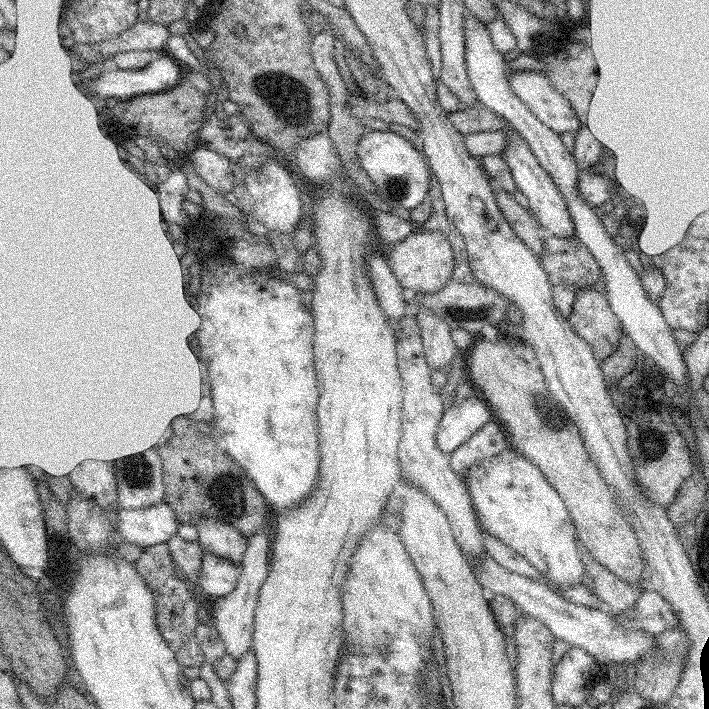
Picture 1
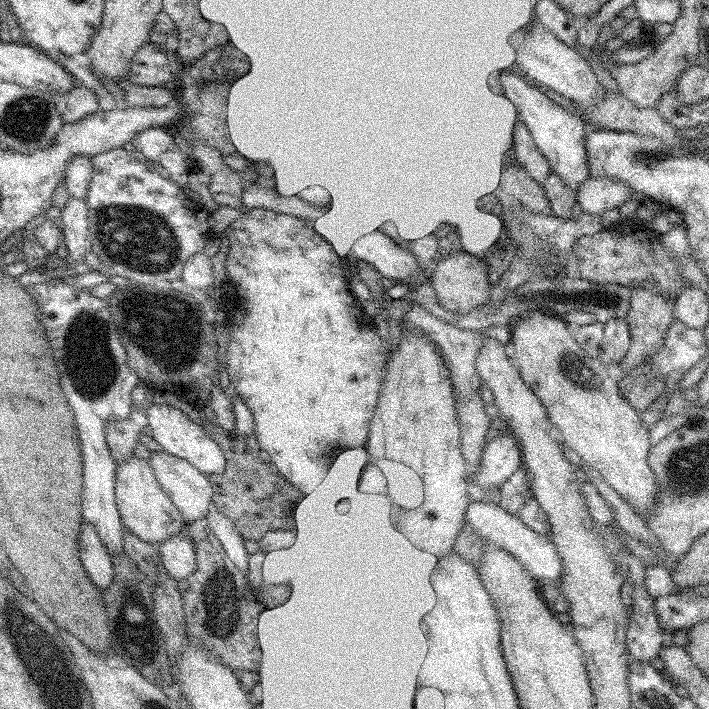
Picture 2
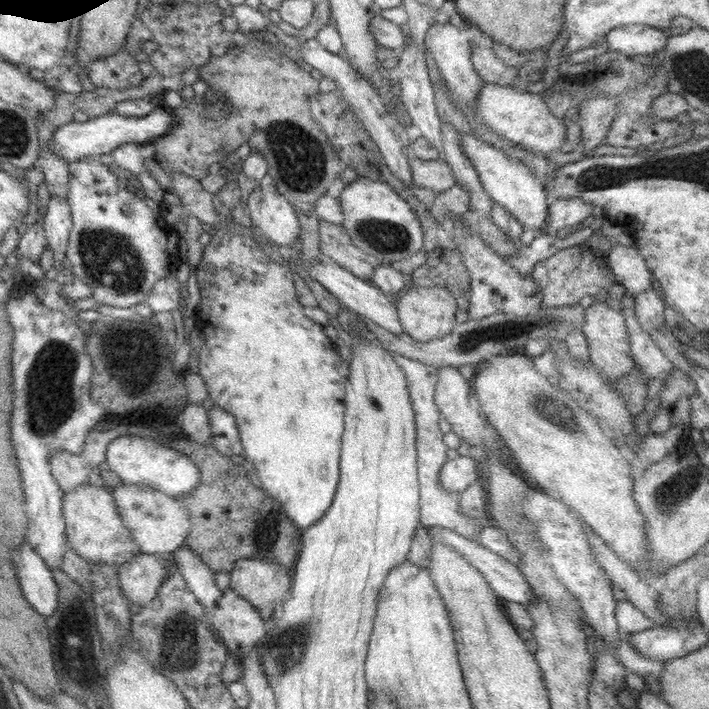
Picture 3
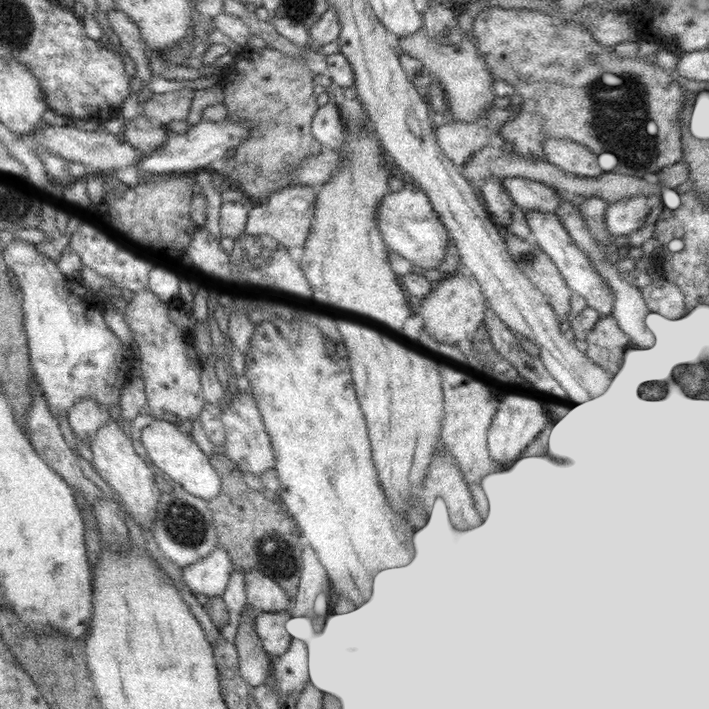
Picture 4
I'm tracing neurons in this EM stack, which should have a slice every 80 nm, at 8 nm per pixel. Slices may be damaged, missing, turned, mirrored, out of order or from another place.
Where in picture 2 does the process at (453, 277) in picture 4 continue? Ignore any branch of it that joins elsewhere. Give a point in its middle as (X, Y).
(459, 282)

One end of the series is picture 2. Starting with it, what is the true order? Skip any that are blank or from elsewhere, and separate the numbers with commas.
2, 3, 1, 4

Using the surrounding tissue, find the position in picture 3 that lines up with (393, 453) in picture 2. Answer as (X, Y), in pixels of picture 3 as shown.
(359, 470)

